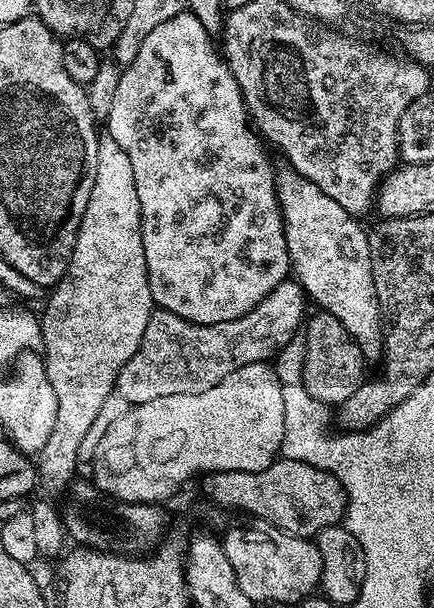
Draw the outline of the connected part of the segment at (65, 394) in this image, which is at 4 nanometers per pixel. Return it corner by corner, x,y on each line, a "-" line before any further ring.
104,132
97,140
99,144
94,189
87,202
86,213
79,224
66,274
51,289
44,316
41,315
40,318
44,338
44,372
50,378
50,386
54,386
54,398
58,398
58,415
54,421
54,430
50,430
46,446
42,446
34,460
39,483
42,488
44,484
48,492
60,492
64,487
65,491
77,479
76,467
82,464
79,452
82,442
85,441
102,402
114,392
122,366
126,366
126,362
138,350
146,323
154,311
145,250
142,247
141,202
138,201
137,187
134,184
134,170
131,169
126,150
118,145
112,135

